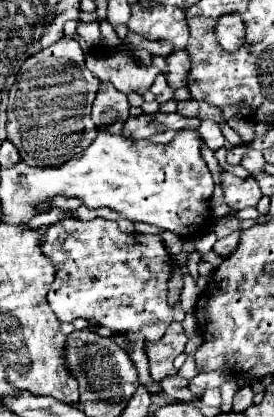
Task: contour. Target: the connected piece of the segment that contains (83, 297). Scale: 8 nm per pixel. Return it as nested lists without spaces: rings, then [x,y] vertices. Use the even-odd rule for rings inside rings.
[[[64,215],[42,235],[42,251],[56,265],[56,281],[48,293],[48,301],[62,323],[72,323],[80,317],[96,319],[120,335],[142,333],[146,341],[160,341],[166,327],[172,321],[182,321],[186,315],[180,303],[170,307],[166,301],[174,259],[158,235],[126,235],[118,229],[116,221],[78,221],[76,217]],[[88,227],[96,229],[96,235],[90,237],[90,245],[86,235]],[[102,229],[110,231],[112,245],[124,245],[124,249],[110,253],[106,247],[106,251],[102,251]]]

